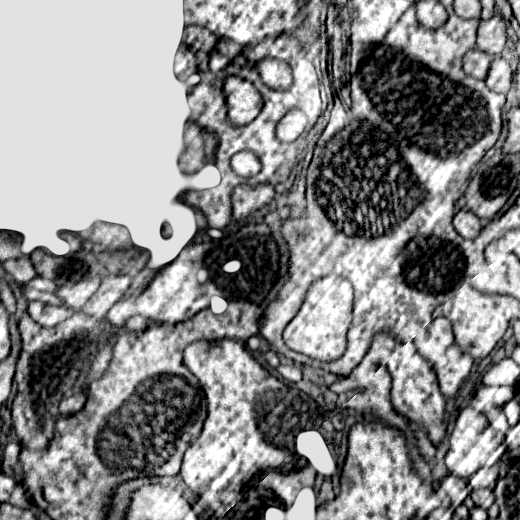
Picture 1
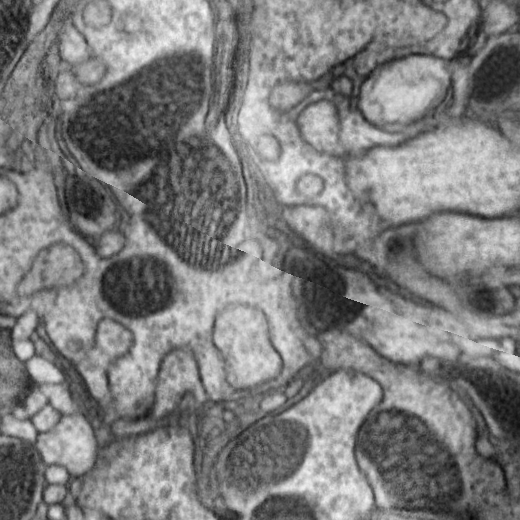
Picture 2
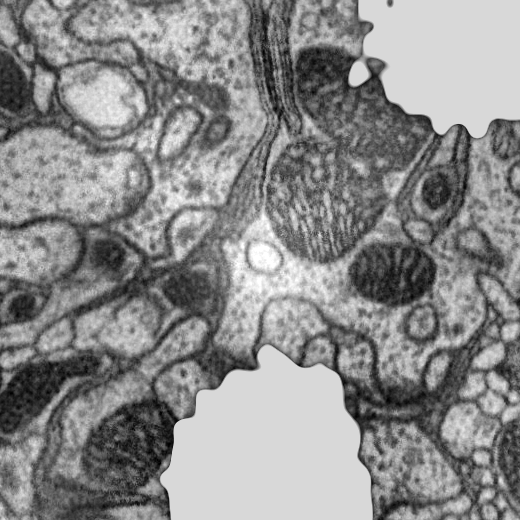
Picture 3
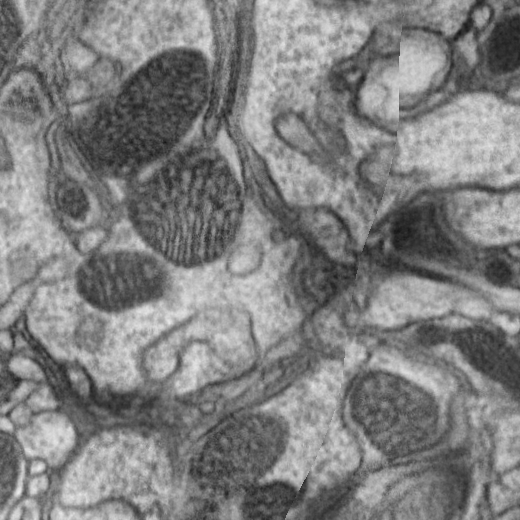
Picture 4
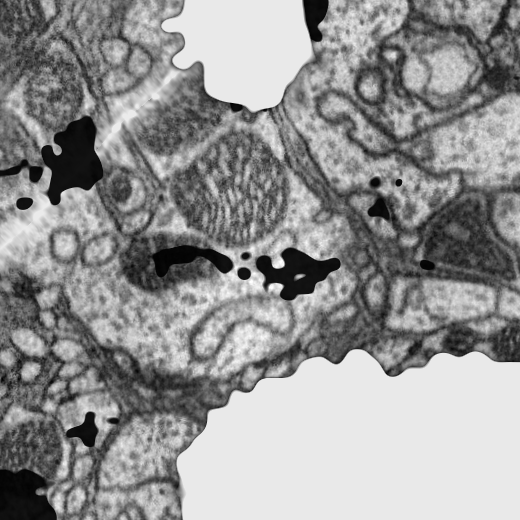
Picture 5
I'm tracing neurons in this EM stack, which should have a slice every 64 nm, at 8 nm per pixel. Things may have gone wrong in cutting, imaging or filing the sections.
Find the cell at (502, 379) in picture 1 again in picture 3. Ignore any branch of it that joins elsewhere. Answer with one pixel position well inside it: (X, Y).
(490, 358)

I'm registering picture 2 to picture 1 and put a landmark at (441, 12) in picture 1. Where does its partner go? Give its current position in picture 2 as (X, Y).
(123, 21)

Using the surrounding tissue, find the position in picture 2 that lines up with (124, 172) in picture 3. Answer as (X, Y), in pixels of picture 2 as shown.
(383, 167)

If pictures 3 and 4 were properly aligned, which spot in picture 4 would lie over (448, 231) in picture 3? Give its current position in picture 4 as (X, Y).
(60, 240)

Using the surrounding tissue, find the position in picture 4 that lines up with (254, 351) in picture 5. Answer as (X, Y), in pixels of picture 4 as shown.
(211, 371)

